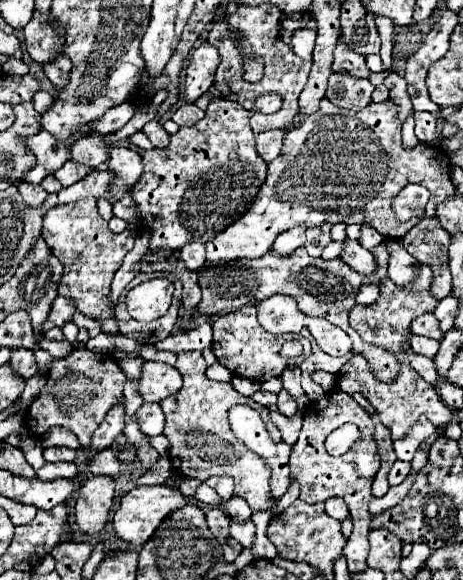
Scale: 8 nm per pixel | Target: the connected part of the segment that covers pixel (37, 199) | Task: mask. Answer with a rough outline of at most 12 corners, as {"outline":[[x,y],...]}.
{"outline":[[19,183],[23,201],[31,207],[43,205],[47,191],[41,185]]}

